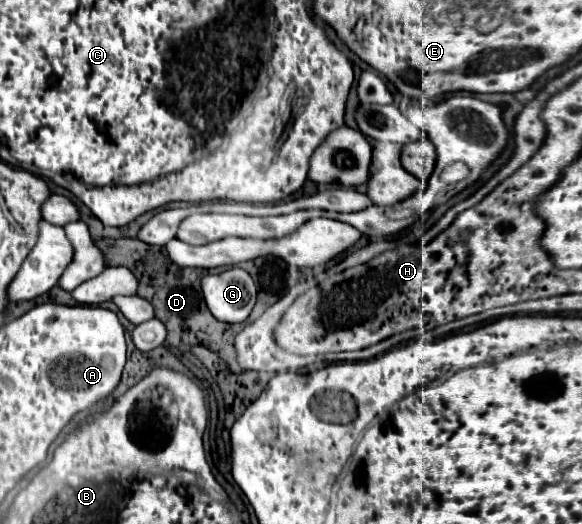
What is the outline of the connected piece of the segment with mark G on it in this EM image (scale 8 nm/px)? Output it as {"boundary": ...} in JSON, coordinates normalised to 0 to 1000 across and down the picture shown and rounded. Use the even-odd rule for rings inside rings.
{"boundary":[[[405,510],[378,525],[347,529],[347,563],[375,613],[416,616],[440,578],[440,544],[419,513]]]}

